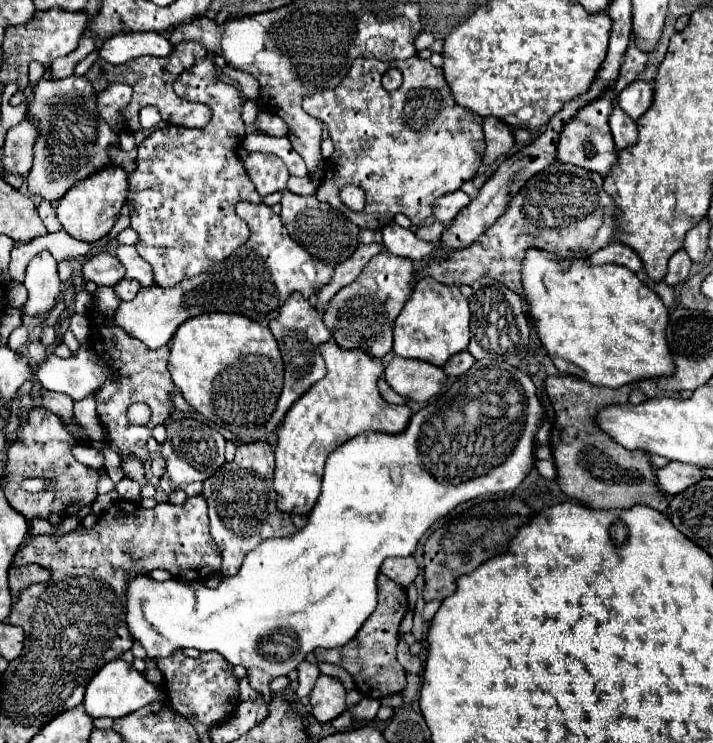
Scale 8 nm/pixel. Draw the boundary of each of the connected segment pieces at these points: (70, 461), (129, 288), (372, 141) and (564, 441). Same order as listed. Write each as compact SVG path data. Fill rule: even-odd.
M32 408L26 416L26 422L18 428L18 438L8 448L8 460L2 474L2 490L6 494L6 500L10 506L20 512L28 522L42 518L48 520L48 512L56 514L76 514L82 506L90 506L98 492L98 470L80 464L72 456L74 438L68 430L68 424L64 424L56 414L52 414L46 408ZM26 478L38 478L43 481L45 489L32 493L22 490L22 480Z
M120 280L116 286L114 286L116 294L122 298L122 300L132 300L138 290L140 290L140 284L136 280Z
M412 56L408 60L356 60L348 70L346 78L336 90L316 92L304 98L304 110L322 120L328 126L328 134L334 142L334 154L326 160L326 174L322 184L318 186L316 198L332 204L340 212L344 212L352 222L360 228L380 230L388 224L398 212L406 214L412 224L420 226L430 214L434 200L456 192L466 180L474 178L482 164L484 150L484 134L482 134L482 116L476 116L464 106L458 106L452 98L450 86L444 78L444 72L432 66L430 60L422 60ZM398 68L404 76L404 82L398 90L388 92L382 88L380 78L384 70ZM342 186L360 186L366 192L366 206L362 212L352 212L340 200L338 192Z
M548 376L546 378L546 394L552 402L554 408L554 424L552 424L552 456L554 456L554 466L556 466L556 484L560 490L574 498L580 500L582 504L590 508L630 508L634 504L646 504L650 508L656 508L660 512L668 510L668 502L662 494L662 490L654 482L654 470L650 464L650 456L646 452L630 452L622 448L618 442L614 442L598 424L596 424L596 414L608 406L618 406L618 404L628 404L630 392L638 388L638 384L628 384L618 390L604 388L604 386L594 386L578 376Z

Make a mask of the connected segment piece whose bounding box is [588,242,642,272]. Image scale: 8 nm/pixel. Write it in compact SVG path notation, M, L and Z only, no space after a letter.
M612 242L606 248L596 250L590 258L592 264L606 264L606 262L614 262L614 264L622 264L632 272L640 272L642 270L642 260L636 258L636 252L630 246L622 246L620 242Z

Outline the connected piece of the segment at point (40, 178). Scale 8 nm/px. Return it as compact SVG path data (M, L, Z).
M68 76L54 82L44 78L34 88L28 114L40 120L40 136L34 146L34 166L28 174L28 188L48 202L60 200L80 178L110 164L106 148L118 144L118 134L98 116L92 92L94 88L86 76Z

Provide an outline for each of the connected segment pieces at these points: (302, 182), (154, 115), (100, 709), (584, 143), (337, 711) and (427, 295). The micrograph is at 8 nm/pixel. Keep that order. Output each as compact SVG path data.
M290 176L288 180L288 190L290 192L296 192L300 196L310 196L316 192L316 184L306 176L306 178L296 178L296 176Z
M144 108L144 110L140 110L140 124L142 124L142 128L150 130L150 128L154 128L158 122L160 122L160 112L158 112L158 110L154 110L154 108Z
M112 660L108 662L98 674L96 678L92 678L92 682L86 686L86 694L84 694L84 708L92 718L124 718L130 712L140 710L142 706L148 706L152 702L158 702L164 698L164 692L160 690L160 686L148 682L134 666L126 664L124 660Z
M608 88L596 100L582 106L576 112L576 116L564 124L564 128L560 132L560 140L558 140L558 154L556 154L556 158L560 162L588 168L588 170L594 170L602 176L608 174L608 170L616 162L616 154L618 154L614 148L614 142L612 142L610 126L608 126L608 118L614 110L612 102L614 102L614 94L612 94L612 88Z
M320 674L310 692L312 714L320 722L330 722L346 710L346 690L342 682L334 676Z
M420 278L414 286L412 296L394 322L394 352L402 358L416 358L436 366L444 366L450 356L466 350L470 342L468 326L468 298L462 296L456 286L444 286L434 278Z

